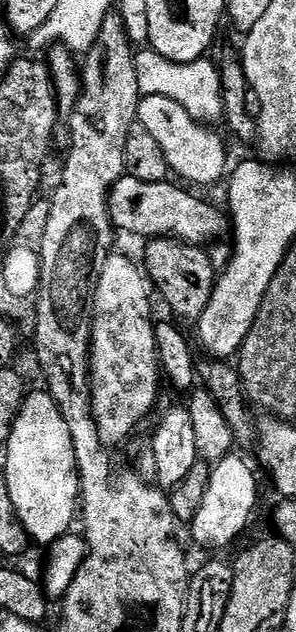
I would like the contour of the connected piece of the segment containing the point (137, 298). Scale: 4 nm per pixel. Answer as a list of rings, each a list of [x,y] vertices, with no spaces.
[[[111,253],[104,261],[102,276],[96,284],[94,301],[94,324],[90,338],[90,411],[94,415],[100,441],[107,448],[114,449],[138,427],[138,422],[149,413],[158,399],[160,364],[154,329],[155,320],[150,320],[150,303],[146,300],[148,279],[143,268],[119,253]]]

